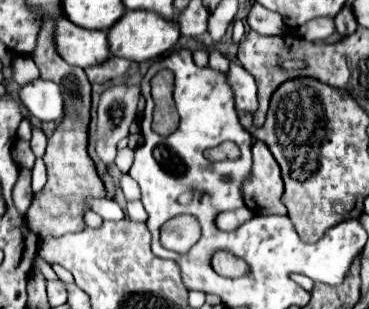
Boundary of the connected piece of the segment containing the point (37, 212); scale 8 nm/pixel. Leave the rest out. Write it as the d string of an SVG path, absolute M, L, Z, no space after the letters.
M46 17L36 47L30 53L34 63L40 69L42 79L50 79L60 85L64 95L64 117L60 125L54 129L52 137L48 139L48 147L44 153L44 161L48 167L48 183L42 191L34 195L34 201L26 213L30 229L38 237L62 237L66 233L76 233L86 227L84 213L88 211L88 197L106 197L106 187L96 171L94 161L88 155L88 125L90 125L90 81L82 67L68 65L52 45L52 29L54 17Z

